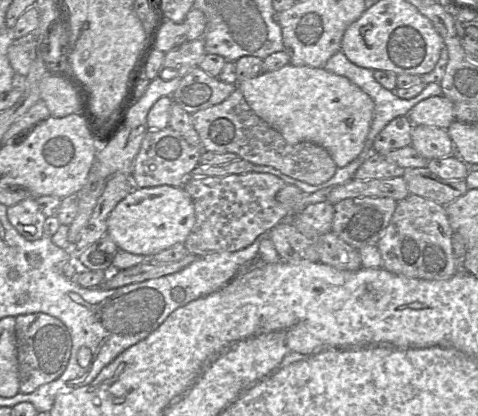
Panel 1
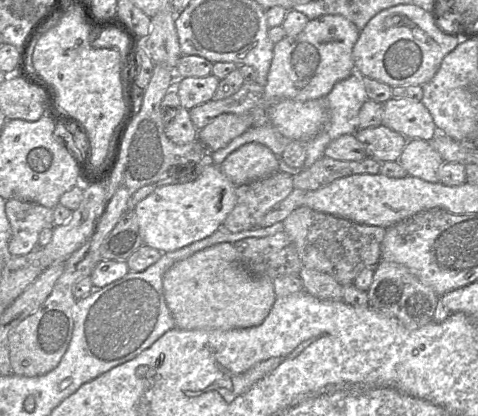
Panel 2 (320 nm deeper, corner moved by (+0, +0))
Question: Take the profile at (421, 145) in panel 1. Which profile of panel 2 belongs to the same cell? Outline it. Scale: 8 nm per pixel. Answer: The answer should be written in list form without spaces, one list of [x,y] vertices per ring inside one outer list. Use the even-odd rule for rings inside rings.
[[[409,139],[398,160],[408,175],[424,181],[439,182],[439,170],[444,163],[429,141]]]

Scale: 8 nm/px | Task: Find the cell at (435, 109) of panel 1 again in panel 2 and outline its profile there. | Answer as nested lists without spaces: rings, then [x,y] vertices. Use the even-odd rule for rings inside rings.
[[[391,98],[383,103],[382,125],[409,139],[431,141],[439,132],[421,101]]]

